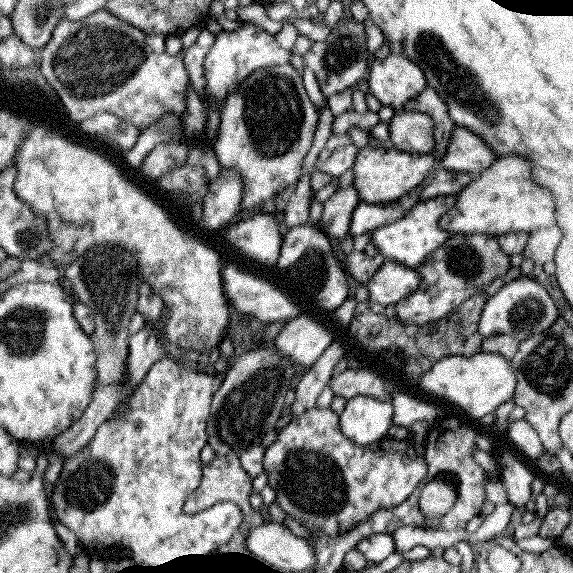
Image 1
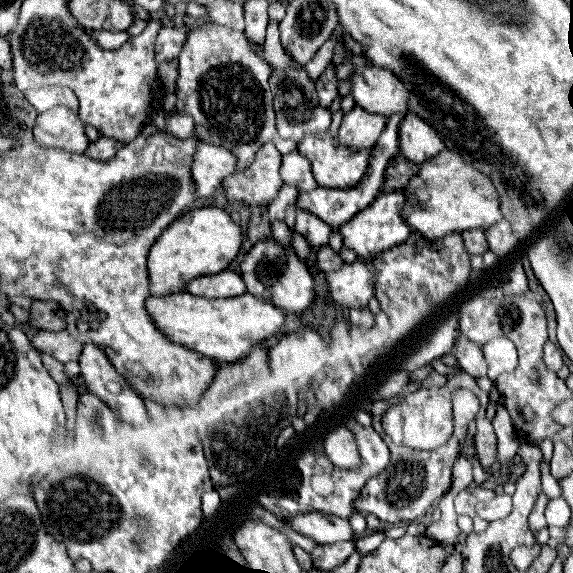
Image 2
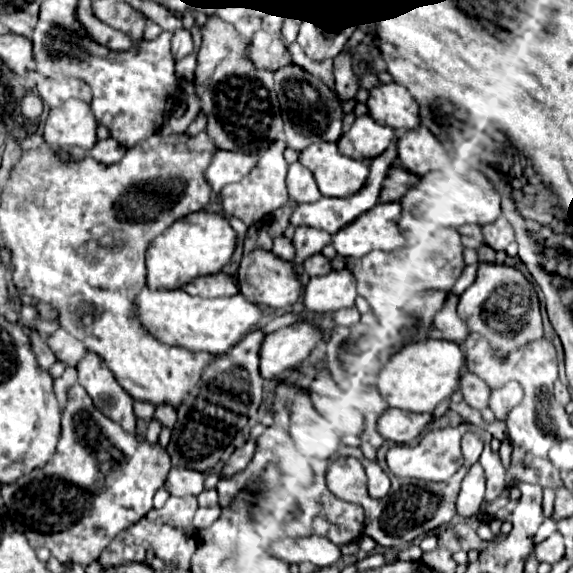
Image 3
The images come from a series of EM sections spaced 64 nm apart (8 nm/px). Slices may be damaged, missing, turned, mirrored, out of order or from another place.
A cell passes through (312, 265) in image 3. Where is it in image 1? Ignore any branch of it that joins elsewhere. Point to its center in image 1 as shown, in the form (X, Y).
(364, 269)

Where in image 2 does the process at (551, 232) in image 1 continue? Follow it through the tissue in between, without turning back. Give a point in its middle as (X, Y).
(502, 240)

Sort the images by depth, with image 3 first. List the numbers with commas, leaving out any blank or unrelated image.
3, 2, 1

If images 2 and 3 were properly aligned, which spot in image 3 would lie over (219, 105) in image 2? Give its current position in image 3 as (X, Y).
(230, 112)

